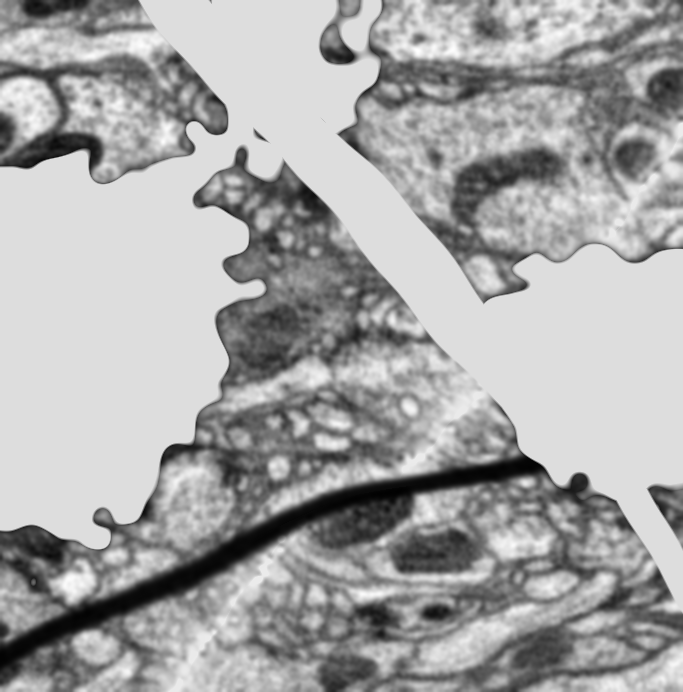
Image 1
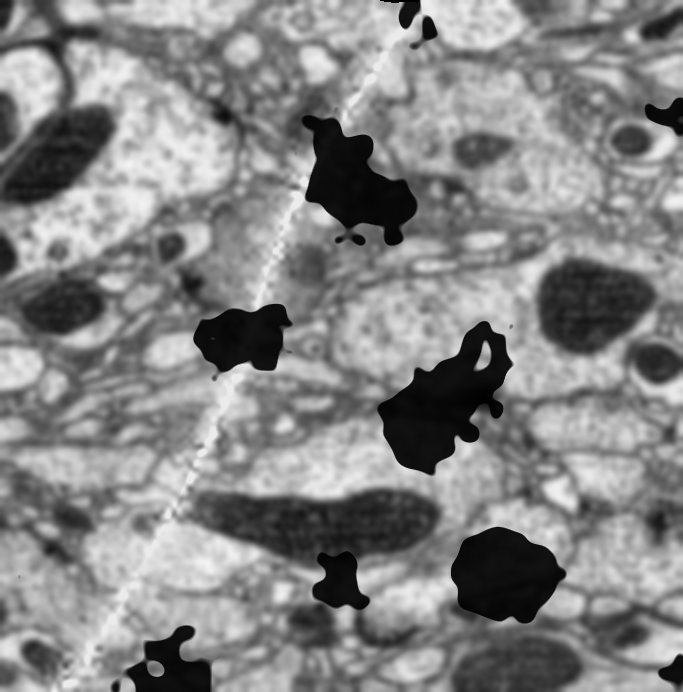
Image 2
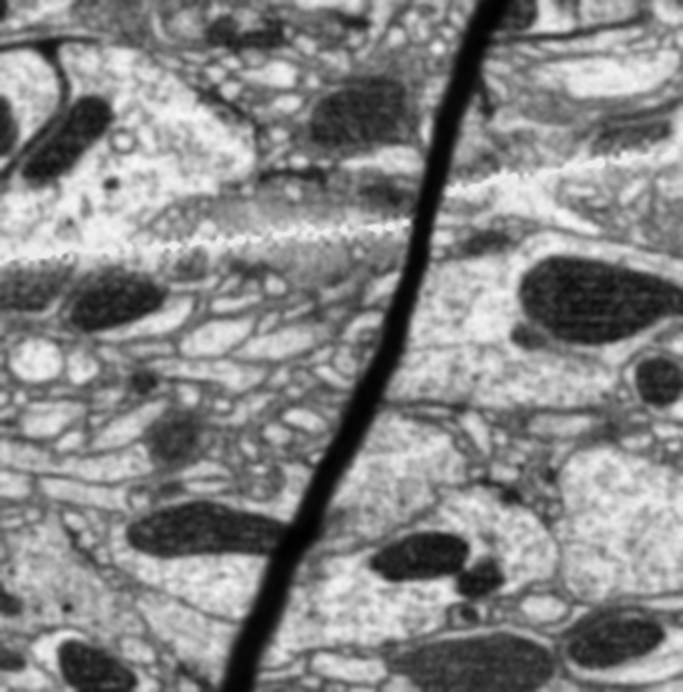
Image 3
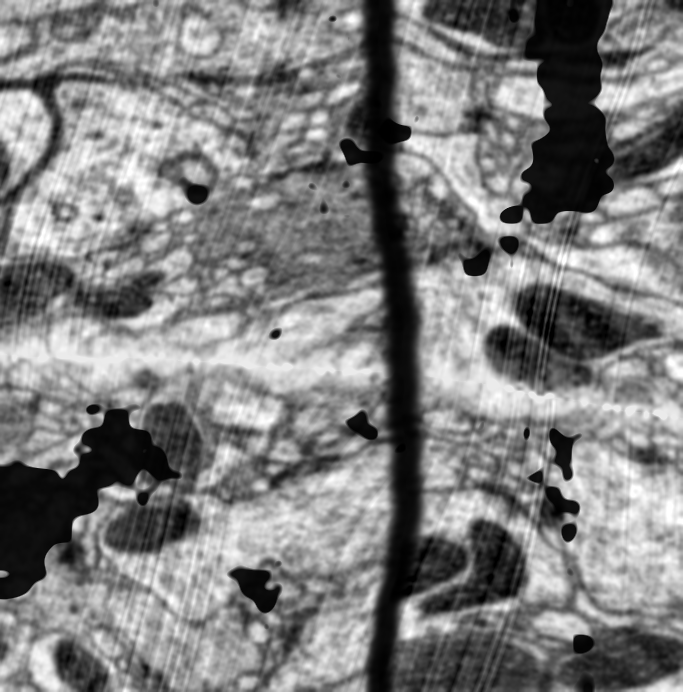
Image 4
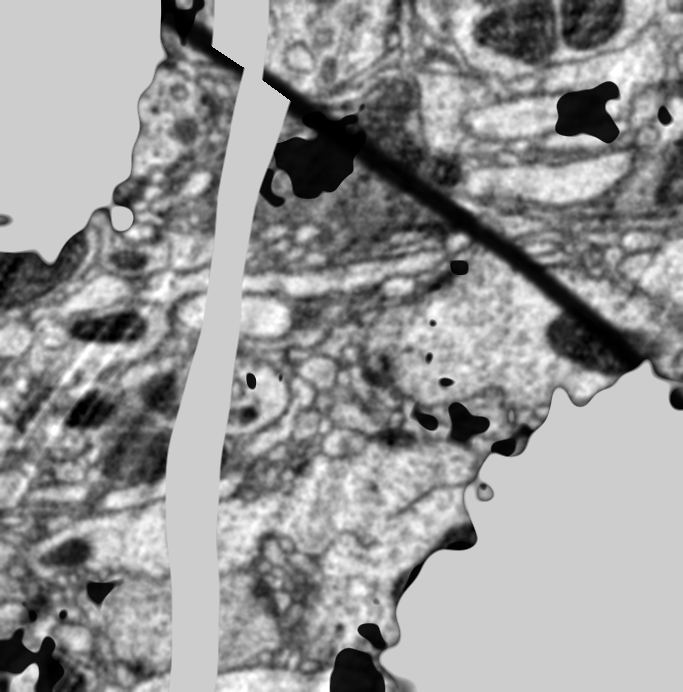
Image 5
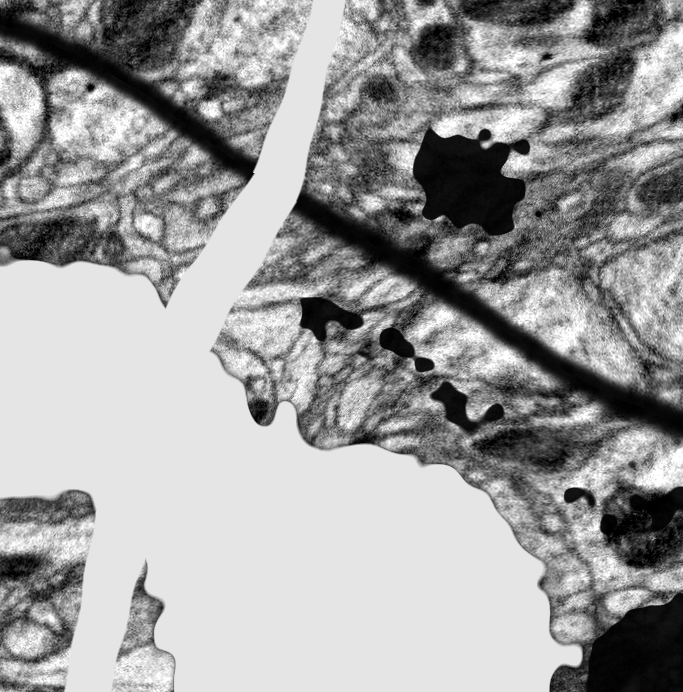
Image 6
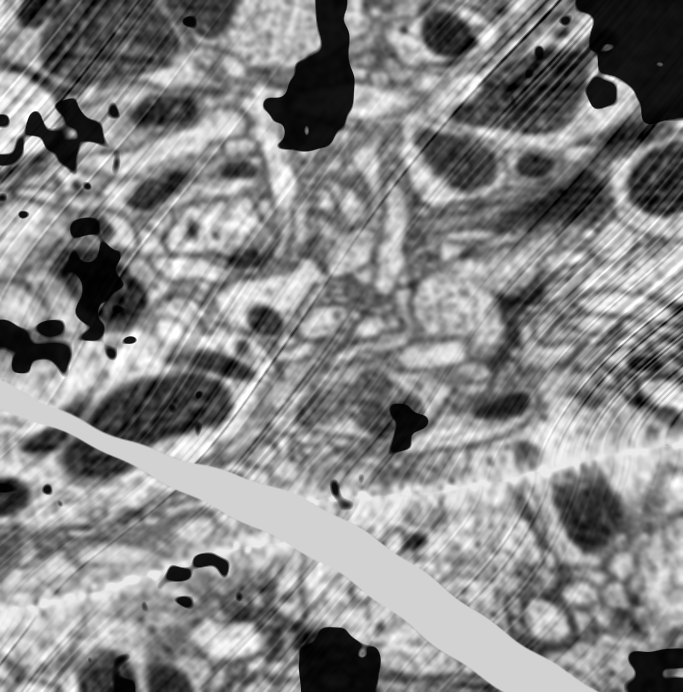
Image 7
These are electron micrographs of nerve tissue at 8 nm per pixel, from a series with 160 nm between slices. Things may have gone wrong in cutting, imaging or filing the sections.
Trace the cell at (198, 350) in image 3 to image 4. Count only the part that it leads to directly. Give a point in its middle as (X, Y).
(199, 330)

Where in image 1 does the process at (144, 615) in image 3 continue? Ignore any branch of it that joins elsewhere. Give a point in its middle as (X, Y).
(155, 620)

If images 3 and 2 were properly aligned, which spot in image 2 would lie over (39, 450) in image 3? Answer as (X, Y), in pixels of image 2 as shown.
(13, 457)

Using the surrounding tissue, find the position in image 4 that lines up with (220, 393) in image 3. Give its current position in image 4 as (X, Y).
(204, 387)

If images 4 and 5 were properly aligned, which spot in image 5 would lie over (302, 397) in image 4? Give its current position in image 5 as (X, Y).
(305, 386)

